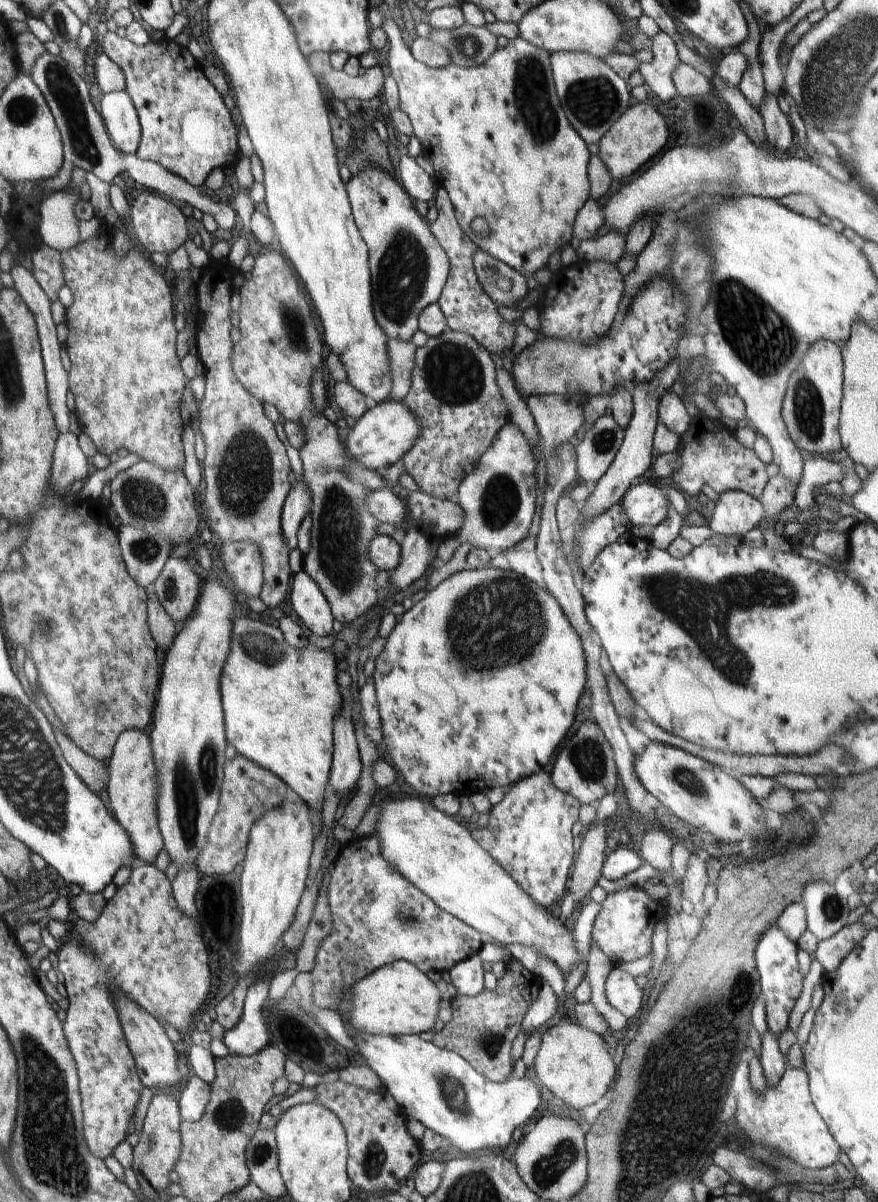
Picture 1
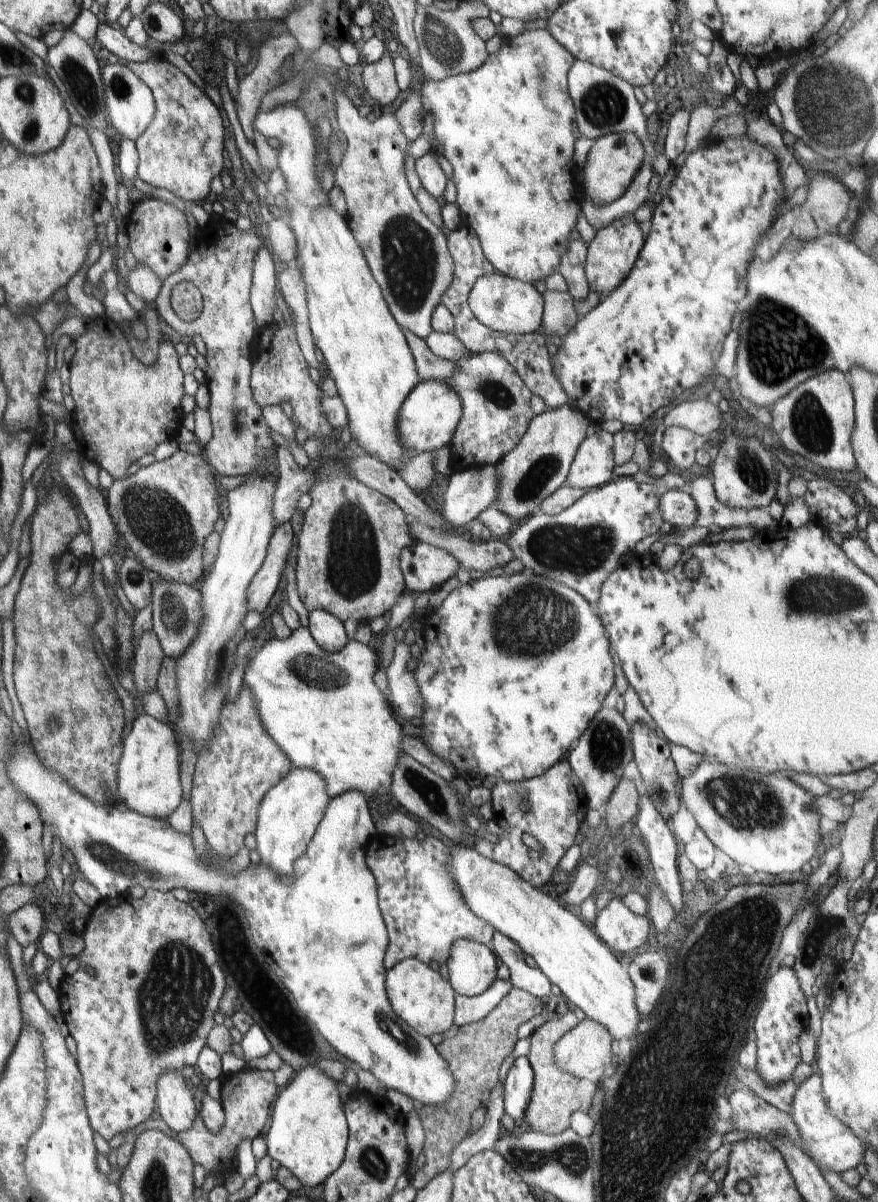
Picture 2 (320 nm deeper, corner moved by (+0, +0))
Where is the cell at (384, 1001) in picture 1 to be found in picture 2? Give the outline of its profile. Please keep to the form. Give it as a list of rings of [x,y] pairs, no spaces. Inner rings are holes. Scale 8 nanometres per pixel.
[[[404,959],[386,973],[386,994],[394,1012],[417,1033],[425,1037],[444,1034],[452,1028],[456,991],[438,971],[416,959]]]

